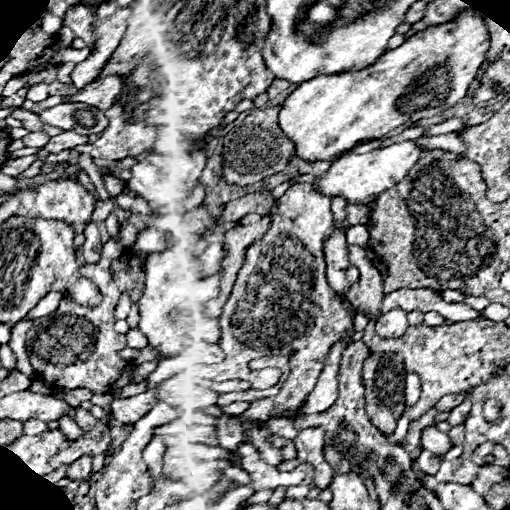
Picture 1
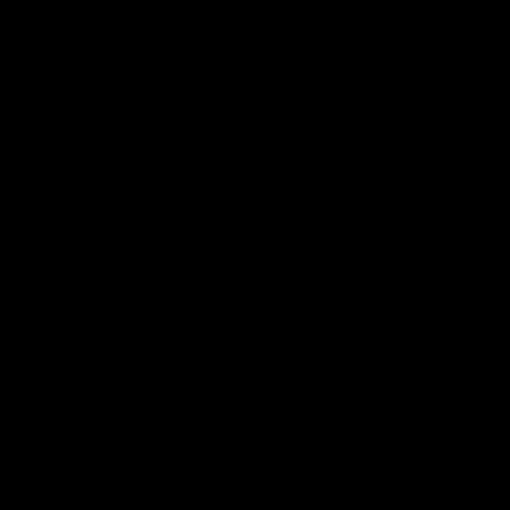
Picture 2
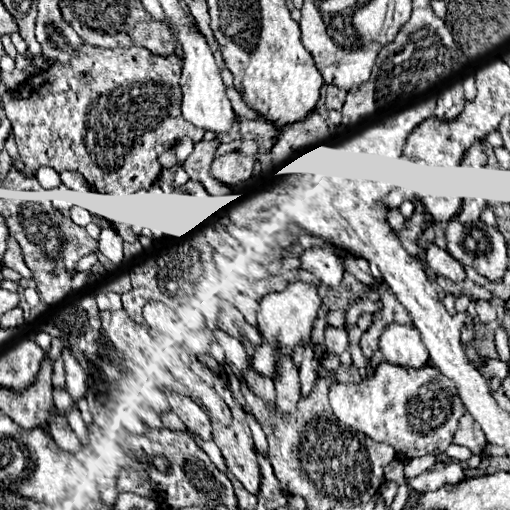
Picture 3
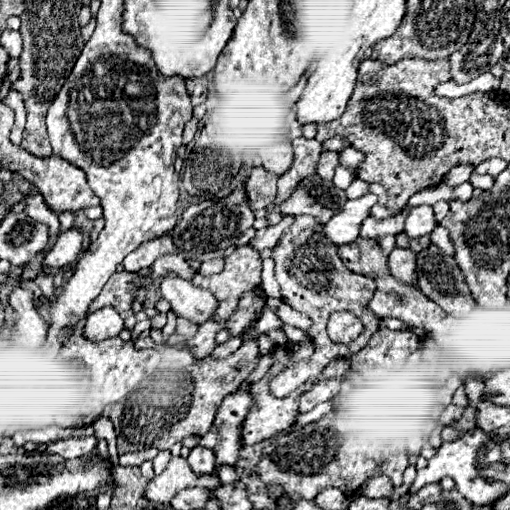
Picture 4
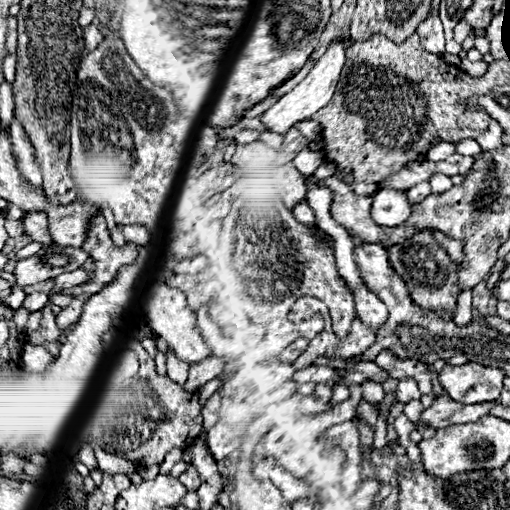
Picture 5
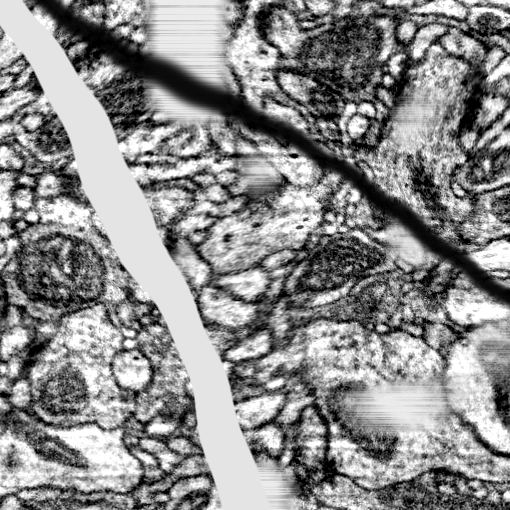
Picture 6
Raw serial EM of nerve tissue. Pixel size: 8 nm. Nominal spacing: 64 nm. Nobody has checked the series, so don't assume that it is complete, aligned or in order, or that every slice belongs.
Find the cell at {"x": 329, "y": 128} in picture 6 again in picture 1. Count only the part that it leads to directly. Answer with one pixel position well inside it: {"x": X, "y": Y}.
{"x": 401, "y": 498}

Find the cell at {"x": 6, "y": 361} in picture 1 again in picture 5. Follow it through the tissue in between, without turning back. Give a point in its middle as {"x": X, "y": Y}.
{"x": 86, "y": 456}

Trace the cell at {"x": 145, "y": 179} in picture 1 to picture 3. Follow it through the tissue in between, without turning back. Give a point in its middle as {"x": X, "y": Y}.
{"x": 324, "y": 264}

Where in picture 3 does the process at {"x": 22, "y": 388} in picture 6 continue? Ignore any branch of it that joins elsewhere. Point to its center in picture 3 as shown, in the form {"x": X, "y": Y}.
{"x": 468, "y": 435}

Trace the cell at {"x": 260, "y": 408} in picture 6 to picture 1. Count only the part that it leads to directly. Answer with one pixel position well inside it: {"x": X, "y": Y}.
{"x": 69, "y": 138}

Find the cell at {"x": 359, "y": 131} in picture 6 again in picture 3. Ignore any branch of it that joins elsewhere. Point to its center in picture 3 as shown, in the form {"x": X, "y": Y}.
{"x": 111, "y": 243}

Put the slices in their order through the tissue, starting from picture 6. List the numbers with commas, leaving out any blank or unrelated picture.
6, 4, 3, 5, 1

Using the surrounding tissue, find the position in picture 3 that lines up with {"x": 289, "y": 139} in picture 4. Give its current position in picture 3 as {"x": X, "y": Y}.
{"x": 227, "y": 139}

